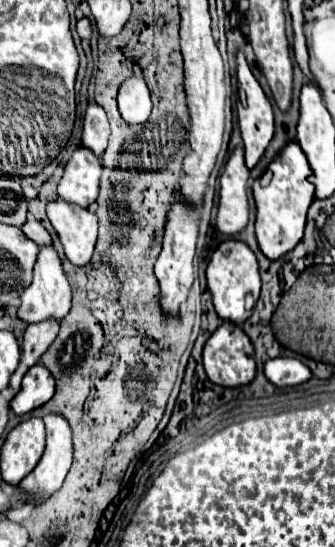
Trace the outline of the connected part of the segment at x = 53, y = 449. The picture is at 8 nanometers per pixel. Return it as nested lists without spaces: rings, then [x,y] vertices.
[[[45,415],[43,417],[45,427],[47,427],[47,447],[45,453],[41,457],[41,461],[37,463],[37,467],[19,483],[19,495],[25,501],[33,501],[33,503],[43,503],[45,499],[49,499],[53,493],[57,493],[65,481],[65,475],[69,473],[71,467],[71,457],[73,457],[73,445],[71,445],[71,427],[69,423],[61,417],[61,415]]]

